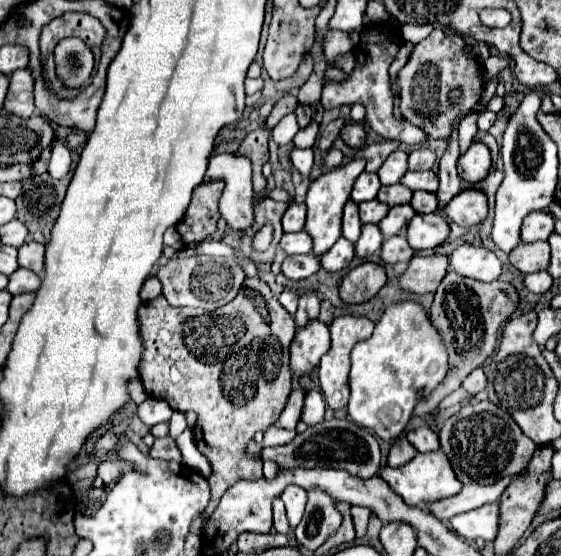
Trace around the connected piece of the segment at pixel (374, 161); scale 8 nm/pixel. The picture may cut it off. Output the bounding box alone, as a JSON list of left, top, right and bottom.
[333,137,399,171]

